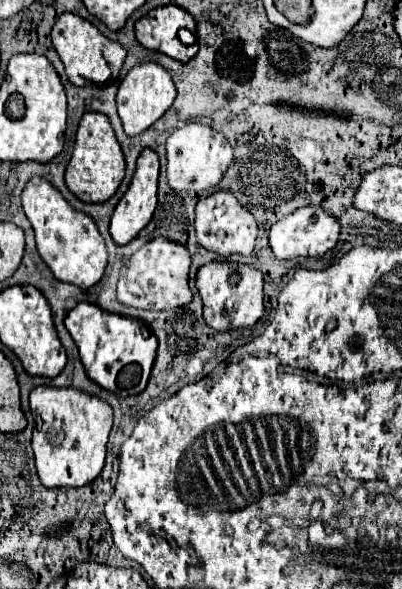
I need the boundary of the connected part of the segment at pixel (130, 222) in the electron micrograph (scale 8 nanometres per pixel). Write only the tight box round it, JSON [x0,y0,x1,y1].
[110,148,160,244]

